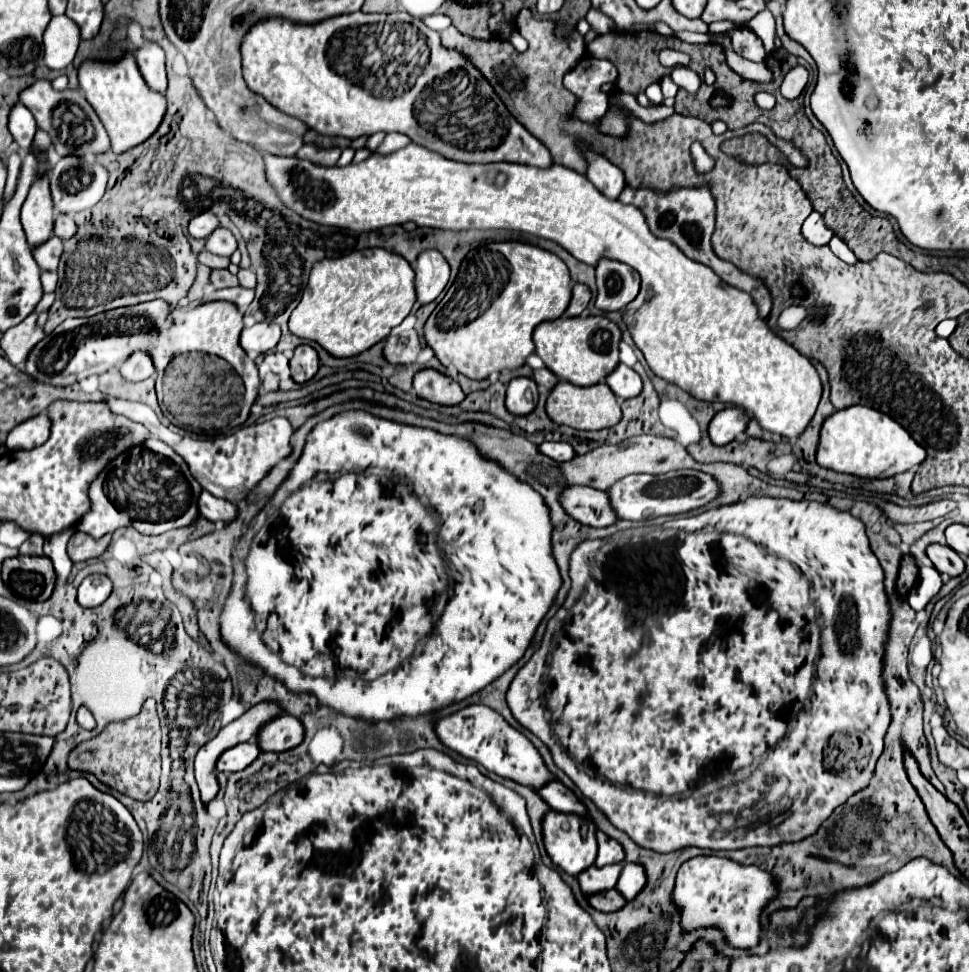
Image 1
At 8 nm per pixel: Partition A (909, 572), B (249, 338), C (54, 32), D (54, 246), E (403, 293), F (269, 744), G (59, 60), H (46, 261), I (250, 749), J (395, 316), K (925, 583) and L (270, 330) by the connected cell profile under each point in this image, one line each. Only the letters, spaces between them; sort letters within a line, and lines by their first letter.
A
B L
C G
D H
E J
F
I
K

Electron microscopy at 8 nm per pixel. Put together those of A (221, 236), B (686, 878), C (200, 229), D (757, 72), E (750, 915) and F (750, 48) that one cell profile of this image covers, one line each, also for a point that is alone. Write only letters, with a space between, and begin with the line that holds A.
A
B E
C
D
F

